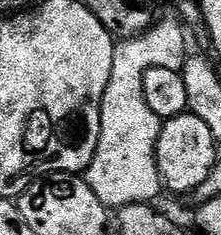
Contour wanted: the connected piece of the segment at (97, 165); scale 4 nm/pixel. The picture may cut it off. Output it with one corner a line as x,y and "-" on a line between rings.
174,16
164,19
163,22
162,20
163,18
155,21
150,29
134,38
119,41
114,47
112,76
108,80
100,112
100,140
96,156
84,172
87,184
92,188
92,192
96,192
96,200
100,200
108,208
150,204
155,201
153,198
164,190
156,164
156,144
162,131
163,119
158,118
156,112
148,108
148,100
144,100
144,72
153,66
181,71
182,63
188,57
188,51
186,51
186,38
182,35
183,23

